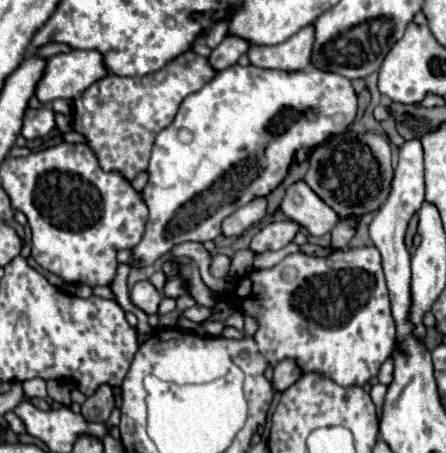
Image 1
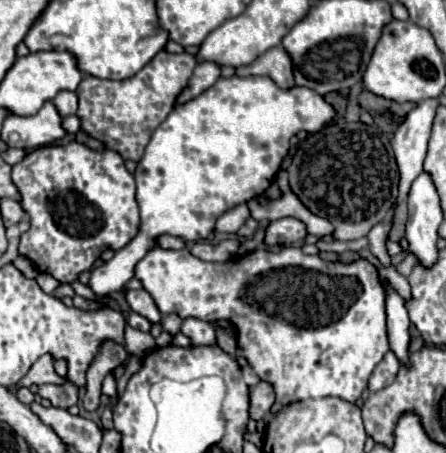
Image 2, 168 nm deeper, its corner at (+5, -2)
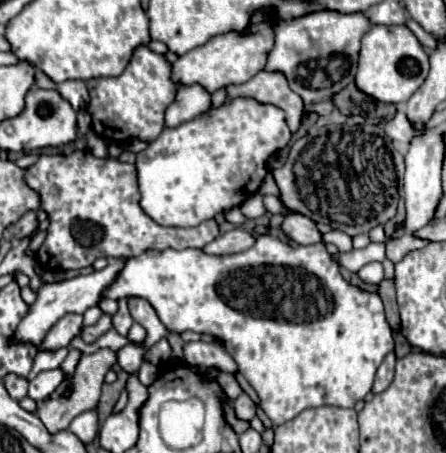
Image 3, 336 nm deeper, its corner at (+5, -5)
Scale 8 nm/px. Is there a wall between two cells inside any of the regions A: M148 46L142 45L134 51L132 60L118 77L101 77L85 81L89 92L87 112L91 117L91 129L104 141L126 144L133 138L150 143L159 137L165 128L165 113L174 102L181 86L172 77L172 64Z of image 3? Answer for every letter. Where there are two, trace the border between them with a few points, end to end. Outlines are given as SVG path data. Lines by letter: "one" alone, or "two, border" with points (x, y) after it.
A: one

